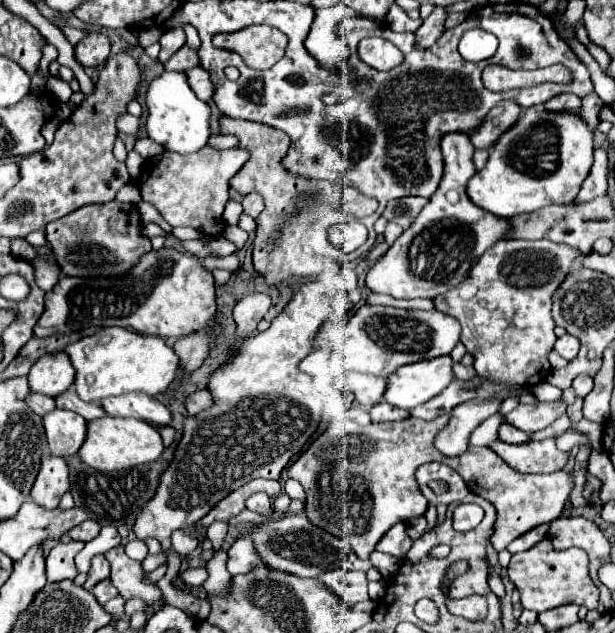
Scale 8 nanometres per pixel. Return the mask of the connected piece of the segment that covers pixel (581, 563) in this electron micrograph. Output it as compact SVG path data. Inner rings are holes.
M544 538L531 549L515 553L509 563L509 579L521 593L523 609L531 611L547 611L559 605L577 603L587 609L599 607L599 589L589 577L589 559L587 553L573 547L565 551L555 551L549 539Z

